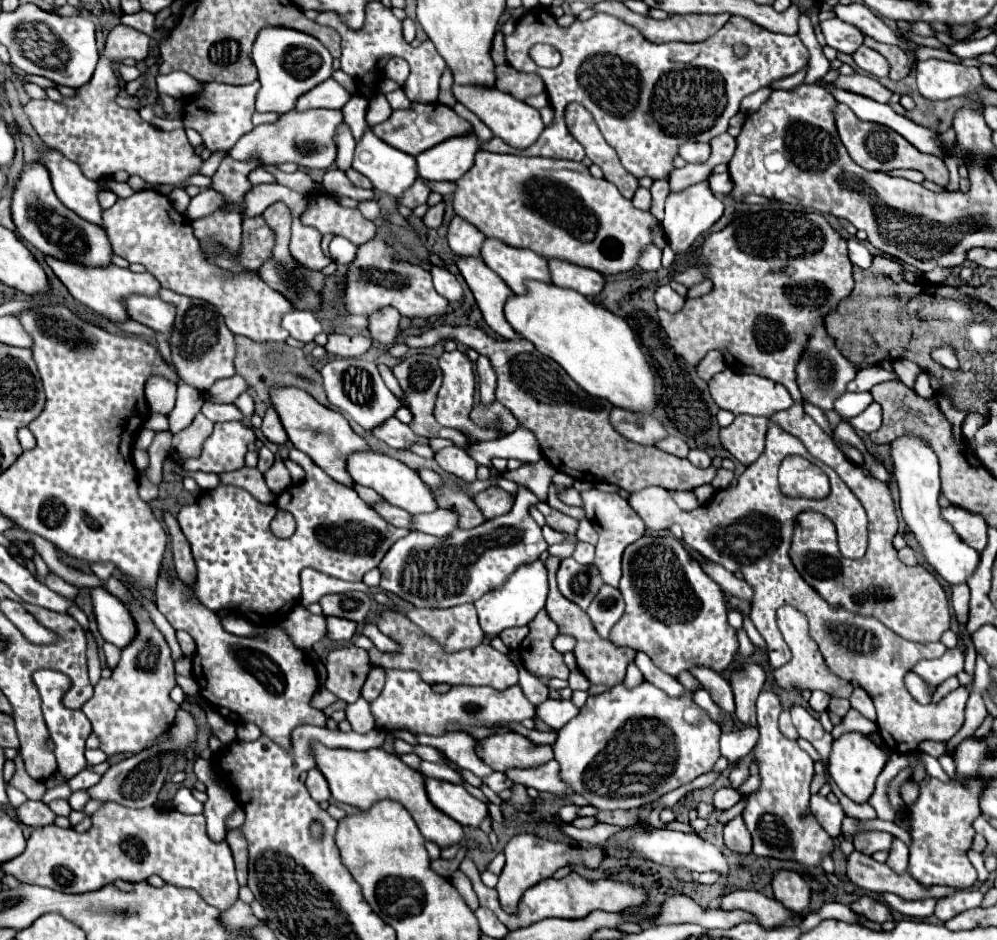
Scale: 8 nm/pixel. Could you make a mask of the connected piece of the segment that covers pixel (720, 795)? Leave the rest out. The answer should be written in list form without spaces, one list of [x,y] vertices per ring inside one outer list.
[[[724,787],[724,789],[718,789],[718,791],[714,793],[714,807],[716,807],[718,811],[724,811],[724,809],[734,807],[740,799],[742,799],[742,795],[740,795],[736,789]]]

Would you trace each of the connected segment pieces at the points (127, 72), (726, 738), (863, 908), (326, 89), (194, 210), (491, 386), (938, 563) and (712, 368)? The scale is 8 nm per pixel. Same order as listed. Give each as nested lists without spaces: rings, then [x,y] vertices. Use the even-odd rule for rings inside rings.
[[[118,63],[118,65],[116,65],[116,69],[118,69],[120,79],[122,79],[124,83],[130,83],[130,81],[134,81],[134,79],[138,79],[138,77],[140,77],[140,71],[138,71],[136,67],[128,67],[128,65]]]
[[[744,727],[740,731],[730,731],[720,735],[720,755],[728,759],[728,763],[736,763],[738,759],[746,757],[758,739],[758,729],[756,727]]]
[[[860,897],[858,901],[854,901],[854,903],[850,905],[850,909],[852,909],[854,913],[858,913],[858,915],[864,915],[866,919],[870,919],[870,921],[874,921],[874,923],[892,921],[892,915],[890,915],[890,911],[886,909],[886,905],[880,903],[880,901],[874,901],[874,899],[870,899],[870,897]]]
[[[330,77],[324,83],[320,83],[320,87],[314,87],[306,95],[302,95],[296,103],[296,109],[298,111],[318,109],[318,107],[322,107],[322,109],[342,109],[350,101],[350,97],[352,97],[352,93],[348,93],[338,81],[334,81]]]
[[[204,189],[200,191],[188,205],[184,217],[194,221],[194,219],[200,219],[200,217],[206,217],[206,215],[212,215],[220,205],[224,205],[224,199],[220,195],[216,195],[214,189]]]
[[[478,357],[478,363],[476,363],[476,369],[478,369],[478,377],[480,377],[480,401],[484,405],[490,405],[496,395],[496,373],[490,365],[490,361],[486,357]]]
[[[902,435],[890,443],[890,457],[894,463],[894,477],[900,489],[902,517],[908,531],[916,537],[924,559],[948,583],[964,583],[968,575],[972,575],[972,571],[976,569],[978,553],[972,547],[964,545],[960,539],[956,539],[956,535],[952,535],[952,527],[948,527],[948,523],[940,519],[940,465],[934,449],[928,445],[928,441],[920,437]]]
[[[708,351],[708,353],[706,353],[706,359],[702,359],[702,361],[700,361],[700,365],[696,367],[696,369],[698,369],[700,379],[710,381],[714,373],[718,373],[718,371],[726,369],[726,365],[722,365],[722,361],[724,361],[724,357],[722,357],[722,353],[720,353],[720,351]]]

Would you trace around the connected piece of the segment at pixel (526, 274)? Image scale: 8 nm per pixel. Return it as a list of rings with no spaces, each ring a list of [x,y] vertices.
[[[484,239],[480,249],[484,263],[516,293],[524,293],[524,281],[550,281],[548,263],[540,255],[528,249],[508,247],[500,239]]]

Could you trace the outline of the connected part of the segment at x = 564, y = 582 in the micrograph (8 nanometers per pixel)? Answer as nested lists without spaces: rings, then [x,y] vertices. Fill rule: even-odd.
[[[572,557],[562,559],[558,569],[558,589],[568,601],[586,609],[600,587],[602,583],[596,567],[584,567]]]

